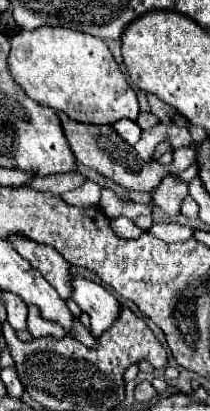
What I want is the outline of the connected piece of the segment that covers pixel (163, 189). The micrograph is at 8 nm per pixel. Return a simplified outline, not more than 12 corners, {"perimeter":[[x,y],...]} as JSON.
{"perimeter":[[167,175],[151,195],[167,215],[179,215],[189,187]]}

